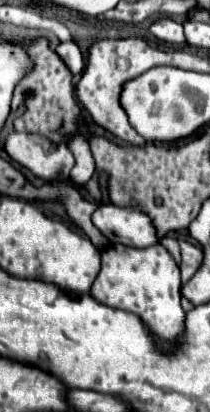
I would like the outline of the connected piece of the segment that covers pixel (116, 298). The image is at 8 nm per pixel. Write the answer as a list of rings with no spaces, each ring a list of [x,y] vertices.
[[[115,243],[101,251],[101,271],[91,287],[91,295],[109,307],[139,315],[149,325],[153,335],[163,345],[169,345],[183,331],[185,311],[181,309],[179,303],[181,301],[179,289],[181,289],[179,265],[161,243],[143,249]]]

